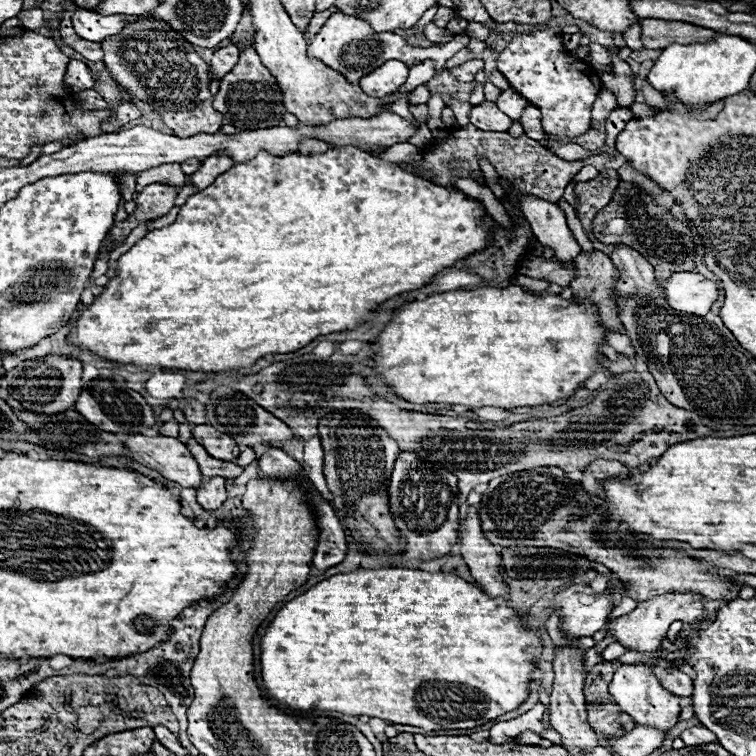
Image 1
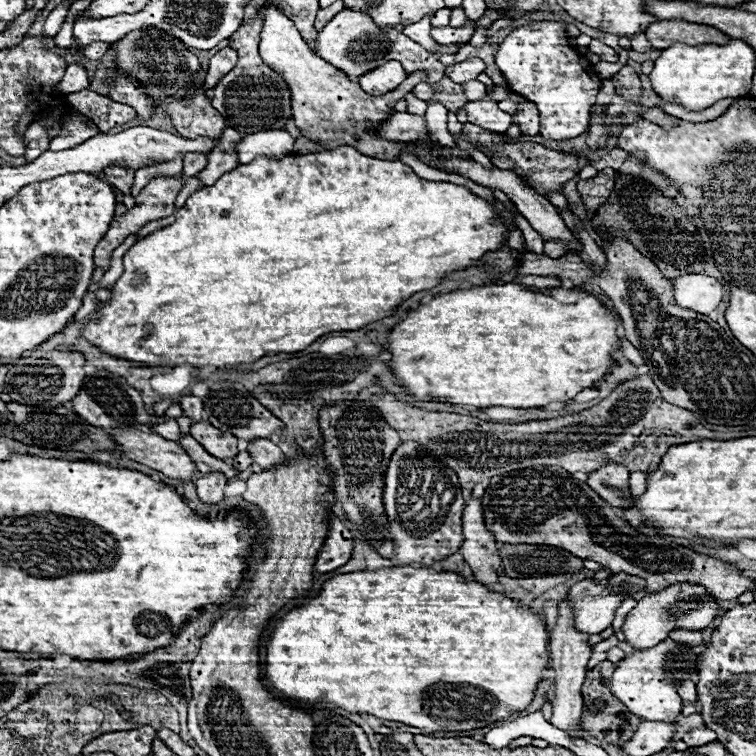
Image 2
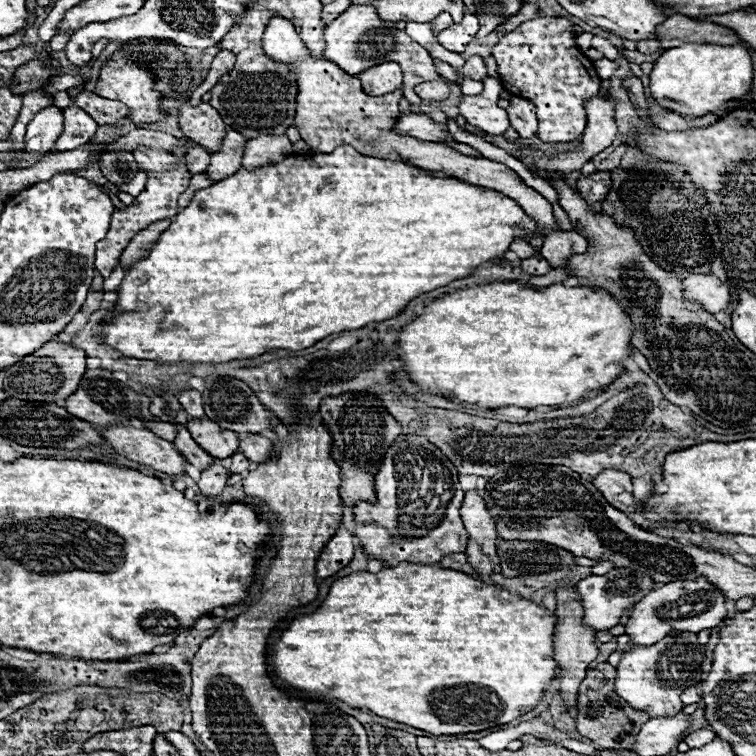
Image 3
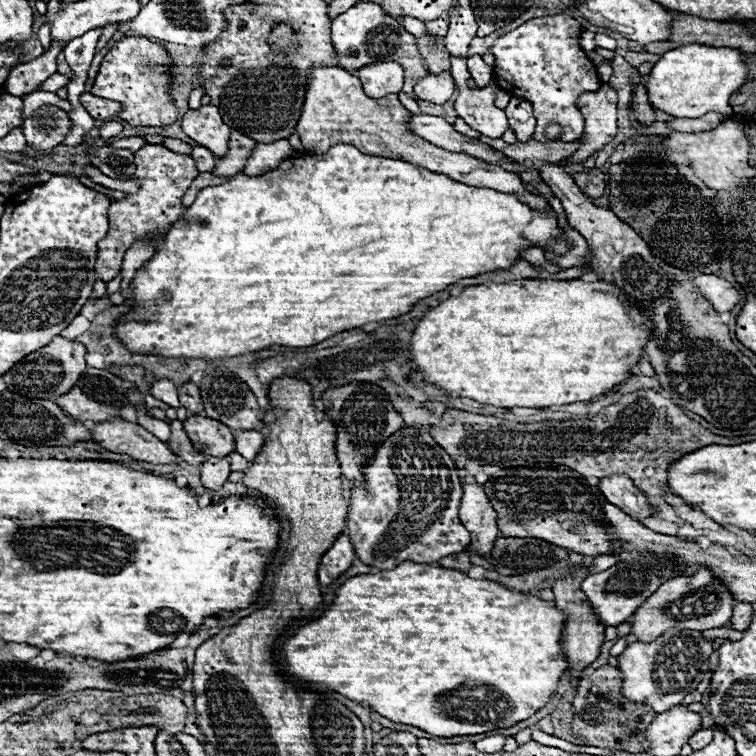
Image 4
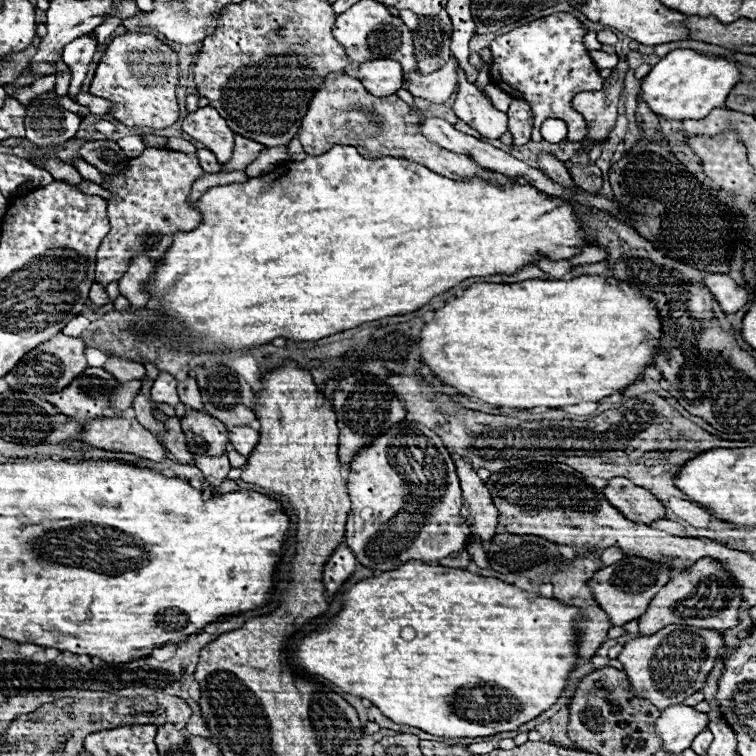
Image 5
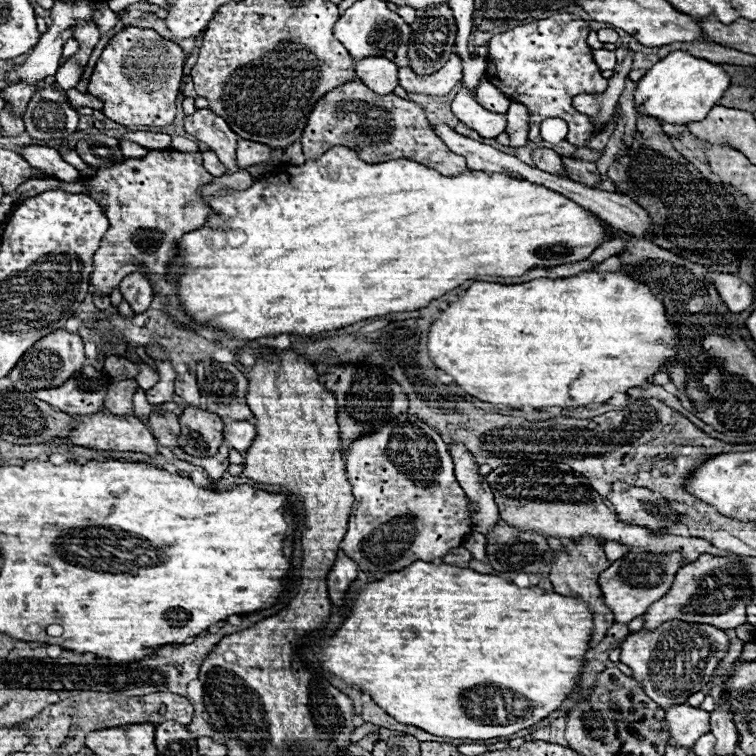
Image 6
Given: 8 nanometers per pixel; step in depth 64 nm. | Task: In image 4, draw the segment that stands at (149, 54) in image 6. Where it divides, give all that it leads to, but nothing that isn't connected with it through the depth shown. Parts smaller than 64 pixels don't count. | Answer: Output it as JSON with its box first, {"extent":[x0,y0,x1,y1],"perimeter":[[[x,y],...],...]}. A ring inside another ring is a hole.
{"extent":[90,36,178,126],"perimeter":[[[124,36],[114,42],[110,52],[104,56],[90,92],[120,102],[122,110],[118,112],[118,118],[132,126],[168,126],[178,120],[178,110],[170,94],[170,64],[172,58],[160,44],[146,36]]]}

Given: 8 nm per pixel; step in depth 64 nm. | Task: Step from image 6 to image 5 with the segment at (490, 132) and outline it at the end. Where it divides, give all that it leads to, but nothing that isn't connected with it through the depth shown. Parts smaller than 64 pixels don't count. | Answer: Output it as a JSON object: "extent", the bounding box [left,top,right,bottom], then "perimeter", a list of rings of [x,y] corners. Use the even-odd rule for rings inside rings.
{"extent":[452,68,506,138],"perimeter":[[[458,68],[458,94],[452,104],[454,114],[464,120],[470,128],[478,130],[484,138],[500,138],[506,132],[506,114],[492,108],[478,86],[466,82],[466,74]]]}

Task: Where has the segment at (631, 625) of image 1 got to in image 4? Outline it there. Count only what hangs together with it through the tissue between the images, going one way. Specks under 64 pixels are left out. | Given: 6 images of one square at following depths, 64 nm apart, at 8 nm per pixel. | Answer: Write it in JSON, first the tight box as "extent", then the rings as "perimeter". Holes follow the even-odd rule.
{"extent":[632,566,736,642],"perimeter":[[[700,566],[698,572],[692,576],[678,576],[668,582],[664,582],[642,608],[638,608],[636,616],[632,618],[632,634],[636,634],[638,640],[650,642],[666,628],[690,628],[690,630],[710,630],[710,628],[722,628],[730,624],[732,610],[736,606],[736,600],[730,596],[730,590],[704,566]]]}

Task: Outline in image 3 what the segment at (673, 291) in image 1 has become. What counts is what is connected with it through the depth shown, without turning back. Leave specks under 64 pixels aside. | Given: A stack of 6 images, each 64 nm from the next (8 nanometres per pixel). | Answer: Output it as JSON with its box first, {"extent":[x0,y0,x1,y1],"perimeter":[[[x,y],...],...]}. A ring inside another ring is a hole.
{"extent":[684,274,732,312],"perimeter":[[[690,274],[684,284],[686,300],[702,304],[708,312],[722,312],[732,300],[730,288],[712,274]]]}

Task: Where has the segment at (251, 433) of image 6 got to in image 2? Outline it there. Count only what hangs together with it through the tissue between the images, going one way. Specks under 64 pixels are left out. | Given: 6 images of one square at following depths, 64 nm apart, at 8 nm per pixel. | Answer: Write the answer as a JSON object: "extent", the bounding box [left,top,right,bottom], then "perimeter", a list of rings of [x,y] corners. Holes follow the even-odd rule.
{"extent":[248,438,284,468],"perimeter":[[[268,438],[248,442],[248,454],[252,456],[254,464],[258,464],[260,468],[270,468],[270,466],[276,466],[276,464],[284,462],[282,450],[274,442],[270,442]]]}

